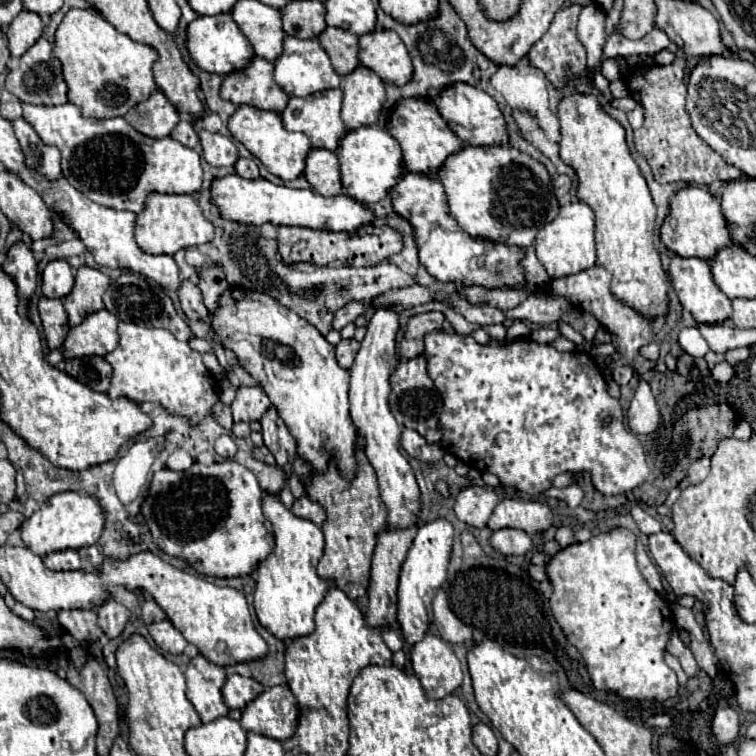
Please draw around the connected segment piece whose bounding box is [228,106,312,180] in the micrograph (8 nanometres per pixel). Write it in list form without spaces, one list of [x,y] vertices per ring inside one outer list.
[[[240,106],[238,112],[230,118],[228,128],[236,140],[240,140],[252,156],[256,156],[270,174],[282,178],[282,180],[294,180],[302,176],[306,168],[306,156],[312,150],[310,138],[300,132],[288,132],[282,124],[280,114],[268,112],[268,110],[258,110],[254,106]]]

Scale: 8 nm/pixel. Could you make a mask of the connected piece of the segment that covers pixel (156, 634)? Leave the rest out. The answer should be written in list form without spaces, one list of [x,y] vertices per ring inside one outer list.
[[[170,620],[150,624],[148,630],[150,630],[150,636],[154,638],[154,642],[168,654],[182,654],[184,648],[188,646],[186,638],[172,626]]]

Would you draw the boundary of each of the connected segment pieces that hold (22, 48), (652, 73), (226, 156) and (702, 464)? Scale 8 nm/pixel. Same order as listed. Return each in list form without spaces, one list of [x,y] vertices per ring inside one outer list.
[[[22,10],[6,32],[10,54],[20,58],[44,34],[44,30],[46,30],[46,24],[36,12]]]
[[[676,56],[668,66],[636,66],[632,74],[626,78],[630,96],[636,98],[644,106],[646,122],[640,130],[634,130],[634,146],[636,150],[648,158],[654,178],[660,184],[666,182],[696,182],[698,186],[708,186],[714,180],[740,180],[746,178],[738,168],[730,166],[720,154],[716,154],[692,128],[690,116],[686,112],[686,84],[684,75],[686,62],[683,57]]]
[[[200,130],[200,144],[204,148],[204,158],[214,168],[232,168],[238,160],[238,150],[232,142],[232,138],[214,134],[208,130]]]
[[[700,456],[698,460],[694,460],[694,462],[690,464],[688,474],[686,474],[686,478],[680,482],[680,486],[686,488],[686,486],[690,486],[690,484],[698,484],[698,482],[702,482],[702,480],[708,476],[708,472],[710,472],[710,458]]]

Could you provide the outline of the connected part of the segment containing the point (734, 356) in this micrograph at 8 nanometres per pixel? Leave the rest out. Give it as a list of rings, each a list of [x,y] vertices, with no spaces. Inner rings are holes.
[[[743,347],[743,348],[737,348],[734,350],[729,350],[725,353],[725,360],[731,364],[732,366],[735,366],[739,362],[745,361],[751,356],[750,348]]]

